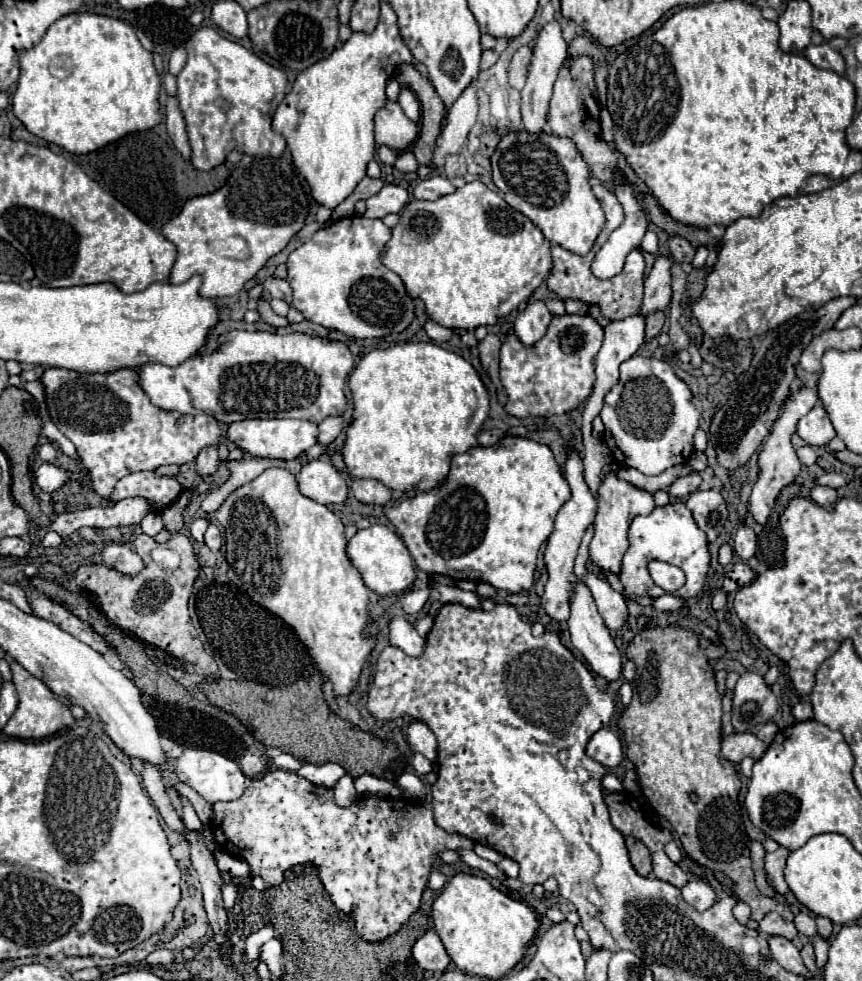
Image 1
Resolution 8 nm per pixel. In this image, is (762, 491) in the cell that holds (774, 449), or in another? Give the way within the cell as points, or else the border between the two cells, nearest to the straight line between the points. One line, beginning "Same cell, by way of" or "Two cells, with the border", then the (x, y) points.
Same cell, by way of (770, 470)

